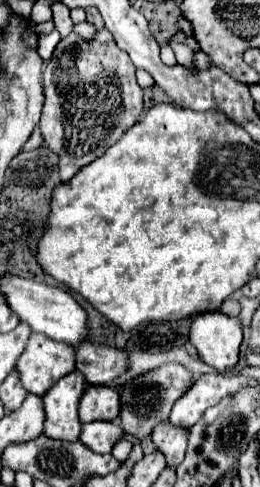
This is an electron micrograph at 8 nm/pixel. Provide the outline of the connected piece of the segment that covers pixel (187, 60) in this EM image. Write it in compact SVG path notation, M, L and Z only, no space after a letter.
M169 43L171 45L171 49L175 51L175 55L177 55L177 61L183 65L183 67L187 67L187 69L197 69L195 67L195 61L193 61L193 51L185 45L185 43Z

